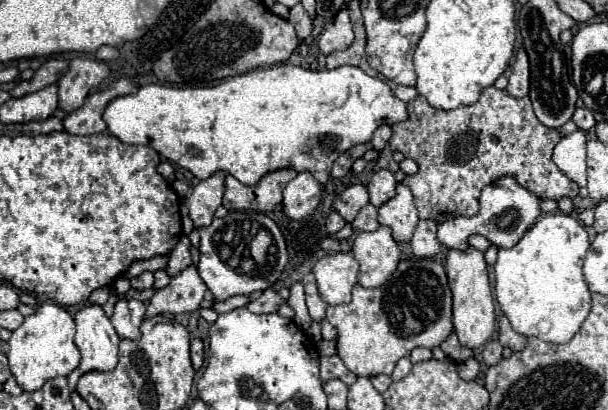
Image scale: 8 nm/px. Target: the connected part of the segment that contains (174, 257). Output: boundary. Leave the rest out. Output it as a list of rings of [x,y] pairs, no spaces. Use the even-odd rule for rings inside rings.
[[[181,236],[179,244],[175,246],[175,250],[169,254],[169,264],[167,264],[165,272],[167,272],[171,278],[177,276],[179,272],[183,272],[185,268],[193,266],[193,260],[189,258],[189,246],[191,246],[189,236]]]

